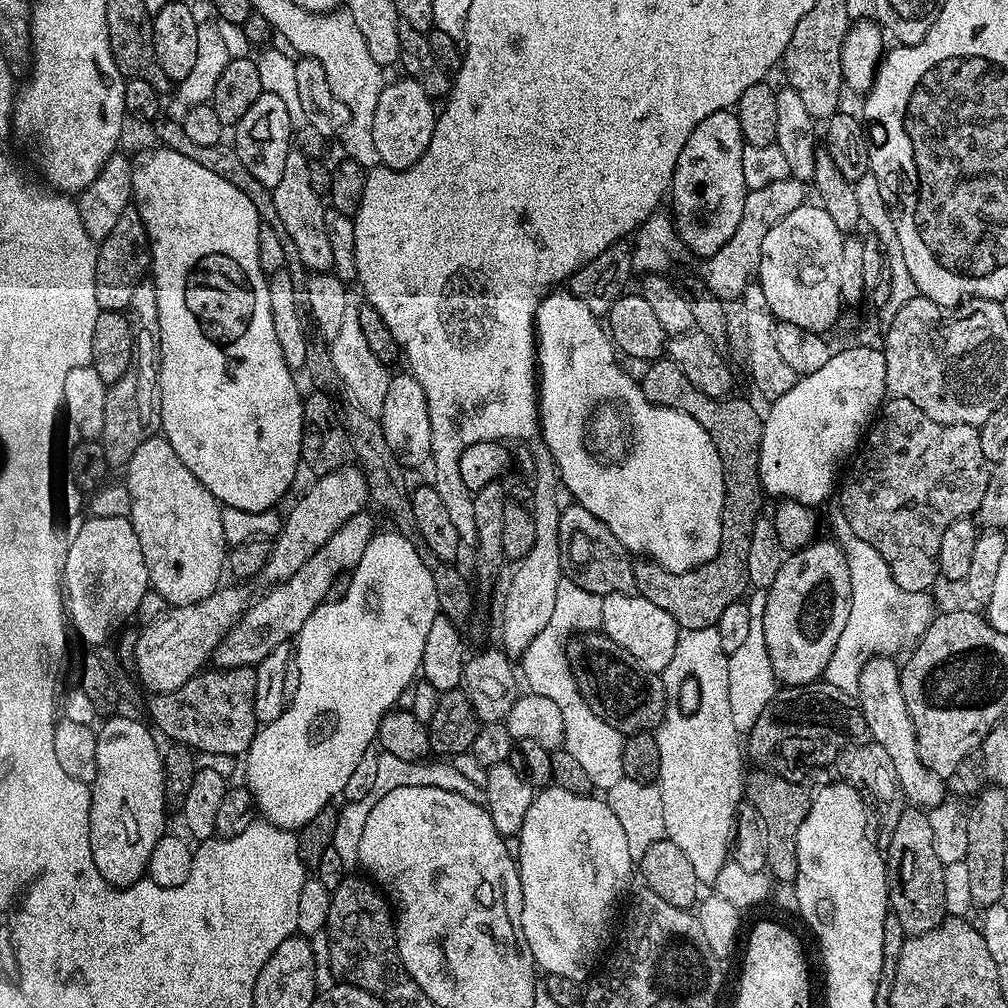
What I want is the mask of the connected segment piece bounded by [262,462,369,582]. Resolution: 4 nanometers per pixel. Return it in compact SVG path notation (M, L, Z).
M349 462L343 468L333 472L325 472L320 480L292 509L284 520L276 540L272 544L272 553L264 563L262 576L268 582L283 582L302 567L325 542L354 514L365 511L369 503L368 487L364 472L355 463Z

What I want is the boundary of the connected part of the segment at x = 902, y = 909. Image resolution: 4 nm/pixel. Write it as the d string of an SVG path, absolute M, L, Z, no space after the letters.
M916 806L905 807L894 829L894 838L890 838L890 846L886 849L886 863L890 912L902 922L905 934L917 936L937 928L946 919L946 893L942 891L945 864L934 851L934 834L930 831L927 811Z

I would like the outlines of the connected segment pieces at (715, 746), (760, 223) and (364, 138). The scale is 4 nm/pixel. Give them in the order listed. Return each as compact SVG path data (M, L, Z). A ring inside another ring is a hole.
M669 666L658 674L666 694L664 717L654 732L661 759L658 787L662 794L662 814L666 821L664 835L670 842L674 842L674 846L678 846L678 850L682 850L682 854L686 854L701 885L712 886L716 883L718 872L730 860L736 834L736 808L746 792L746 764L740 761L740 736L736 733L736 716L732 713L732 676L728 668L713 669L696 676L700 695L698 708L693 713L686 713L680 709L679 690L690 672L687 667L676 667Z
M789 178L780 182L770 182L770 186L749 191L738 228L714 255L707 257L705 264L708 265L702 272L702 279L713 295L720 297L724 302L730 302L732 299L735 301L742 296L744 288L757 275L762 254L762 238L766 238L768 231L783 216L790 214L790 210L798 210L798 206L805 204L804 190L806 184L803 181Z
M346 10L326 12L326 18L310 20L312 24L312 48L315 54L330 56L324 58L330 74L330 90L334 90L337 98L346 106L350 117L338 133L338 141L344 147L343 155L349 160L365 166L380 164L378 150L374 150L374 134L372 133L372 118L374 106L378 104L378 94L384 89L386 77L382 73L382 65L370 58L370 50L366 50L366 41L354 24L353 16ZM316 34L316 36L314 36ZM322 46L322 48L320 48ZM320 50L320 52L318 52Z

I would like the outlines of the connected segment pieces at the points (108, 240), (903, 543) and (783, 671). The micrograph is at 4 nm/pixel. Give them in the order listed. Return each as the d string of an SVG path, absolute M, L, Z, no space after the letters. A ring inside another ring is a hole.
M135 206L119 209L117 221L109 228L109 232L99 241L96 253L96 273L94 274L94 298L101 310L116 311L127 309L130 294L134 294L134 286L145 279L150 268L150 245L148 231L139 210Z
M892 396L885 399L862 447L847 468L838 484L840 512L848 523L847 531L858 534L858 538L870 542L870 546L882 554L901 590L928 592L940 576L938 546L942 546L942 534L946 534L950 522L959 516L979 513L982 494L988 489L990 462L986 454L982 454L979 427L974 424L939 424L934 418L922 414L914 402Z
M817 539L815 542L806 545L804 548L795 549L784 561L778 570L778 578L766 589L768 597L766 606L762 609L764 624L762 631L766 634L766 650L772 663L772 669L776 671L776 679L781 685L795 686L798 684L811 684L819 681L828 671L828 663L834 654L834 646L838 646L838 638L842 638L842 630L846 626L846 618L850 618L850 566L846 566L846 554L839 543L832 540Z

